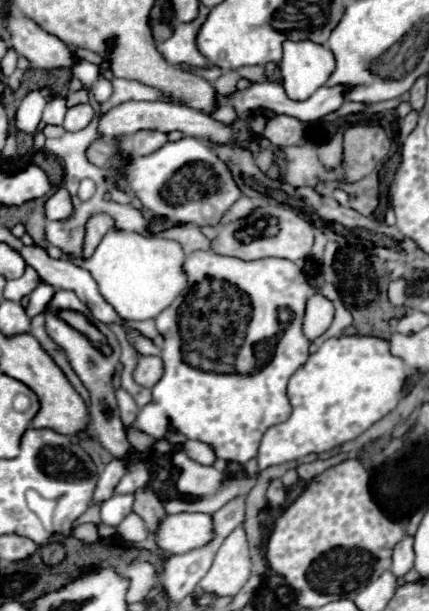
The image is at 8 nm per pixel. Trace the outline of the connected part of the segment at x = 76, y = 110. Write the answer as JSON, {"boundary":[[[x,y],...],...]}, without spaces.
{"boundary":[[[86,103],[86,105],[76,105],[76,107],[68,109],[62,127],[64,127],[66,131],[80,131],[80,129],[84,129],[92,119],[94,119],[94,107],[92,107],[92,105],[88,105],[88,103]]]}

